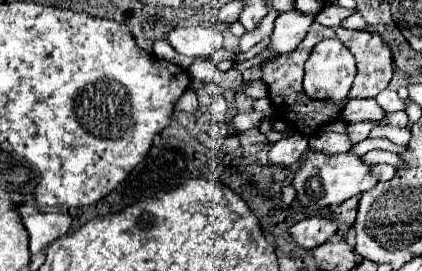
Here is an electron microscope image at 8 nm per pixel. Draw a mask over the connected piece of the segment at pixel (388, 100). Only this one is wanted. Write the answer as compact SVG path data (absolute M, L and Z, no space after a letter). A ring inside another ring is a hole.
M384 90L376 96L376 102L378 106L384 110L384 112L396 112L396 110L402 110L404 108L404 100L392 92L392 90Z

